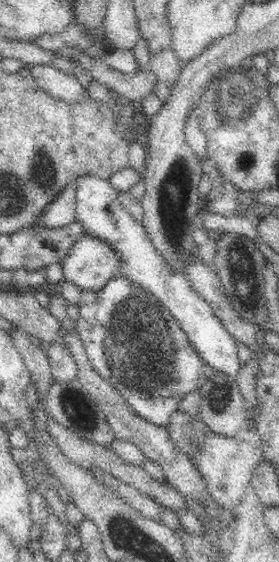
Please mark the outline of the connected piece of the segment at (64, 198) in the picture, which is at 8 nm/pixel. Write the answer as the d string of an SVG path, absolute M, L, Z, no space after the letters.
M75 181L70 182L41 213L31 221L31 228L56 230L75 221Z

